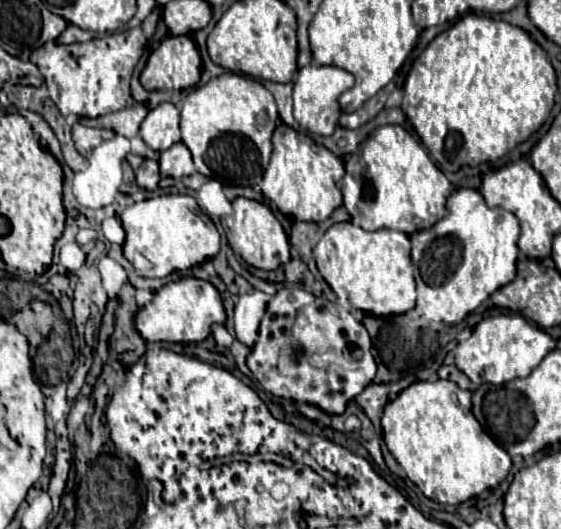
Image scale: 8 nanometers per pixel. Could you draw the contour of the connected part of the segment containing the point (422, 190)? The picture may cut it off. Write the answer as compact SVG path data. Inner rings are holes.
M382 125L370 135L358 153L346 163L346 175L340 181L344 207L352 221L366 231L396 229L416 233L430 229L436 221L446 217L446 199L454 185L434 165L424 145L418 143L400 125Z

